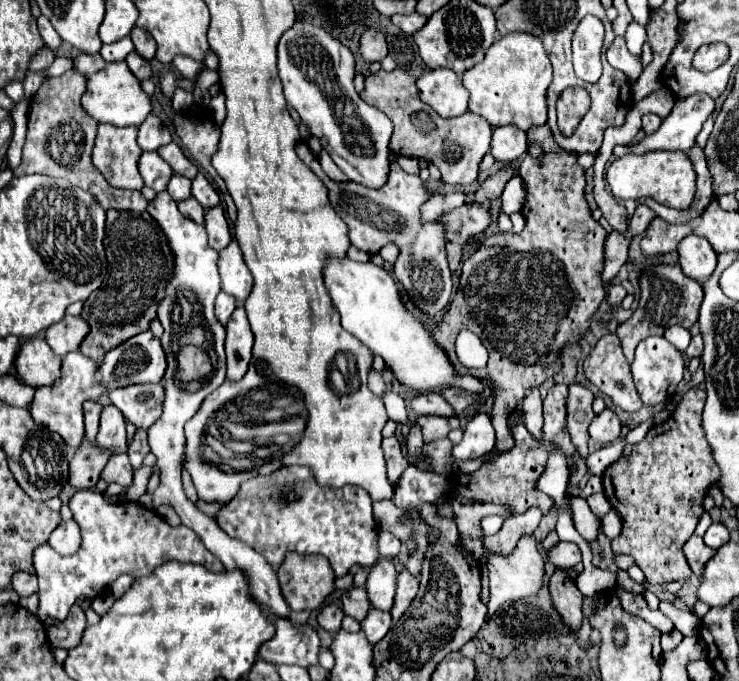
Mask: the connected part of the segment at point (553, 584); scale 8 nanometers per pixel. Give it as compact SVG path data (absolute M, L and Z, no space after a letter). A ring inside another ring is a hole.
M556 570L550 578L550 594L554 600L554 608L562 616L564 624L570 632L578 632L582 624L582 592L576 588L574 578L568 576L566 570Z

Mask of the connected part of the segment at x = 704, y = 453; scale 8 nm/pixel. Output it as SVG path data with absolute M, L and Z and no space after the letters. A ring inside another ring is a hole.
M690 388L682 396L682 402L678 404L678 408L664 422L654 424L646 434L646 438L634 446L630 458L620 458L612 466L608 466L608 470L602 474L604 494L610 500L612 508L616 508L624 518L622 534L612 540L612 552L632 556L634 562L644 572L646 582L650 584L666 584L674 580L684 582L692 574L692 570L688 568L686 556L682 552L682 546L694 534L696 524L704 514L702 502L704 502L704 496L708 494L708 488L720 478L720 470L716 468L716 462L710 456L710 448L704 438L704 430L700 426L704 400L706 400L706 392L702 388Z

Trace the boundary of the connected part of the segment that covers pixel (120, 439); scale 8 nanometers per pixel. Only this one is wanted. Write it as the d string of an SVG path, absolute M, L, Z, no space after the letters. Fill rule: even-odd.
M106 404L100 416L100 432L96 438L98 446L112 450L114 454L126 452L126 420L116 406Z

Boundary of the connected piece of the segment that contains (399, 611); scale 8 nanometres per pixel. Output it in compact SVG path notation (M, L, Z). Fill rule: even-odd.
M406 568L398 574L398 590L396 590L396 600L394 600L394 608L392 608L392 618L400 618L406 608L412 604L416 592L418 592L418 576L410 574Z

